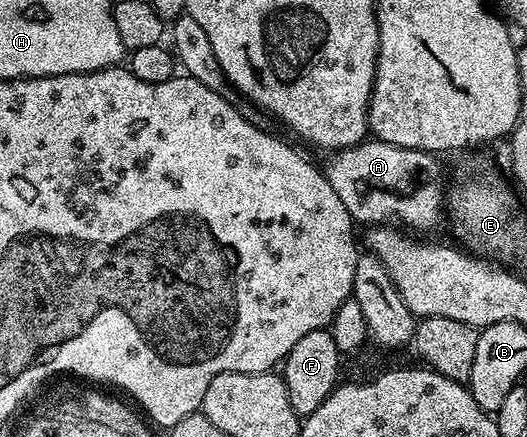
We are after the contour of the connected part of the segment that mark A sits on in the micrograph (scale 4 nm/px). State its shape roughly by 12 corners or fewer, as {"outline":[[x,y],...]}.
{"outline":[[364,139],[325,172],[352,221],[427,235],[436,154]]}

